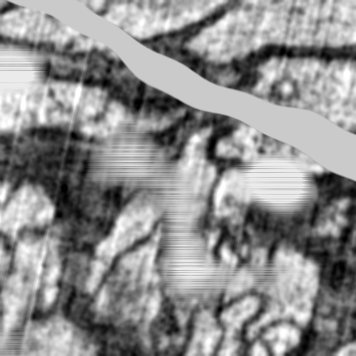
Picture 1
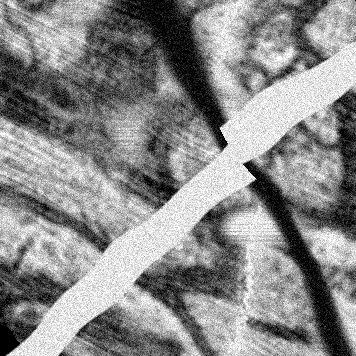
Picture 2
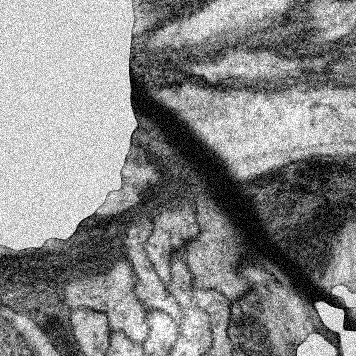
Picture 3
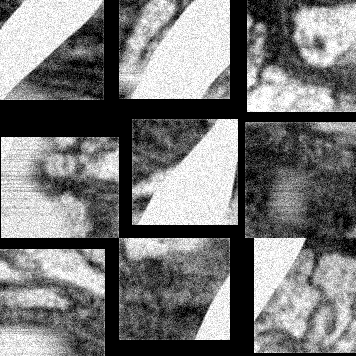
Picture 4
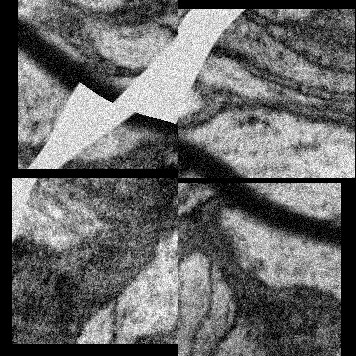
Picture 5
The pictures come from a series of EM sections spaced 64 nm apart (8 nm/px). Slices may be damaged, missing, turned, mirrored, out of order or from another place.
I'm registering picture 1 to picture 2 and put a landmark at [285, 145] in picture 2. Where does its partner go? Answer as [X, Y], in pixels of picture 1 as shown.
[255, 303]

